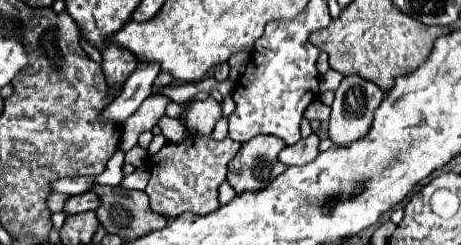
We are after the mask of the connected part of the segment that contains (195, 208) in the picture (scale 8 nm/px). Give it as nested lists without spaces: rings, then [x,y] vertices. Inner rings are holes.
[[[190,136],[182,144],[166,144],[146,162],[148,170],[152,172],[146,186],[150,208],[166,218],[178,218],[184,212],[206,216],[218,210],[218,186],[226,180],[228,162],[236,156],[238,148],[240,144],[230,138],[216,142],[212,136]]]

